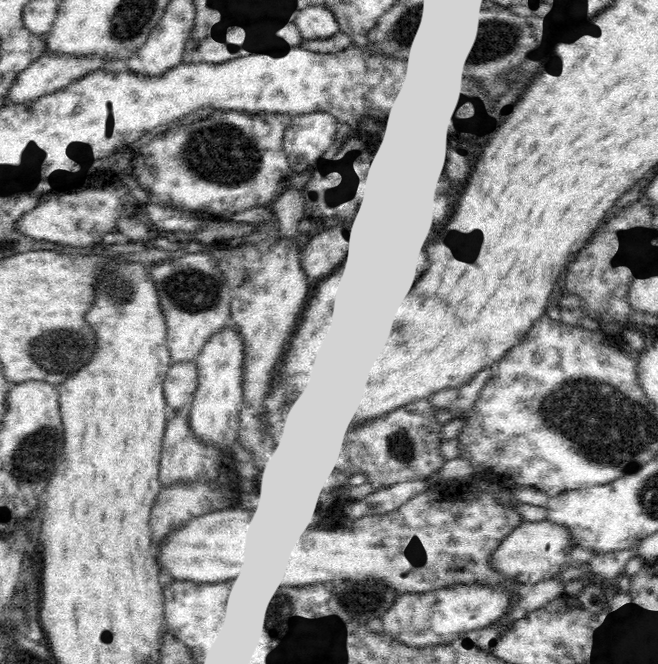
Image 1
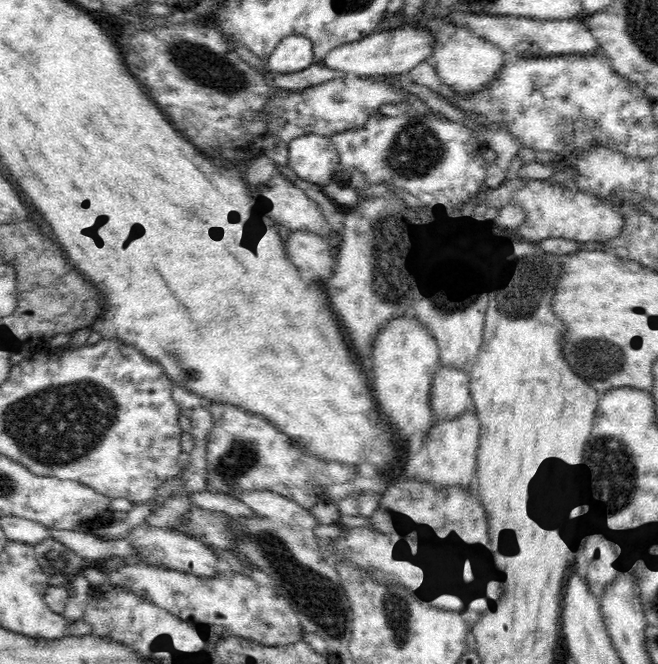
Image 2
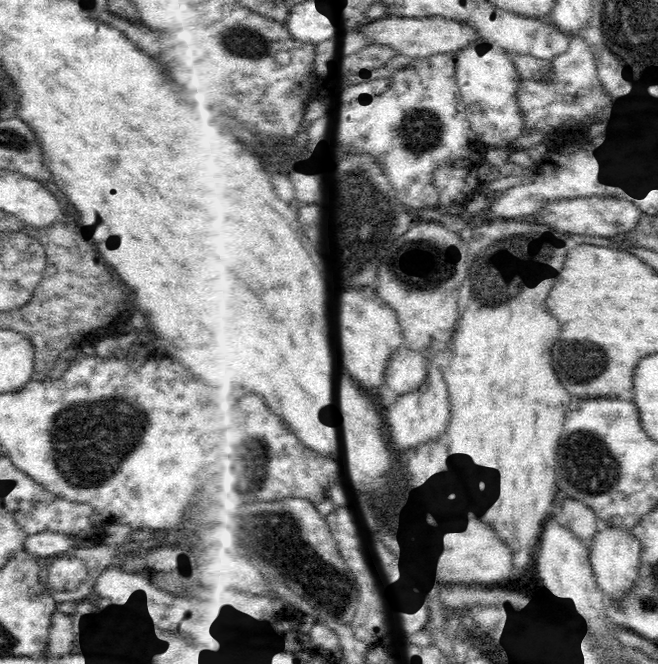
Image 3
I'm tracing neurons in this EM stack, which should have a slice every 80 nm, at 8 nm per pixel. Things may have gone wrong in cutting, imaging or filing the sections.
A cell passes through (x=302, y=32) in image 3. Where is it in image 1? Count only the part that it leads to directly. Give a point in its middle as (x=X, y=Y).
(x=318, y=23)

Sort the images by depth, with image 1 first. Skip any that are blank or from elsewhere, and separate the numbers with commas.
1, 2, 3

